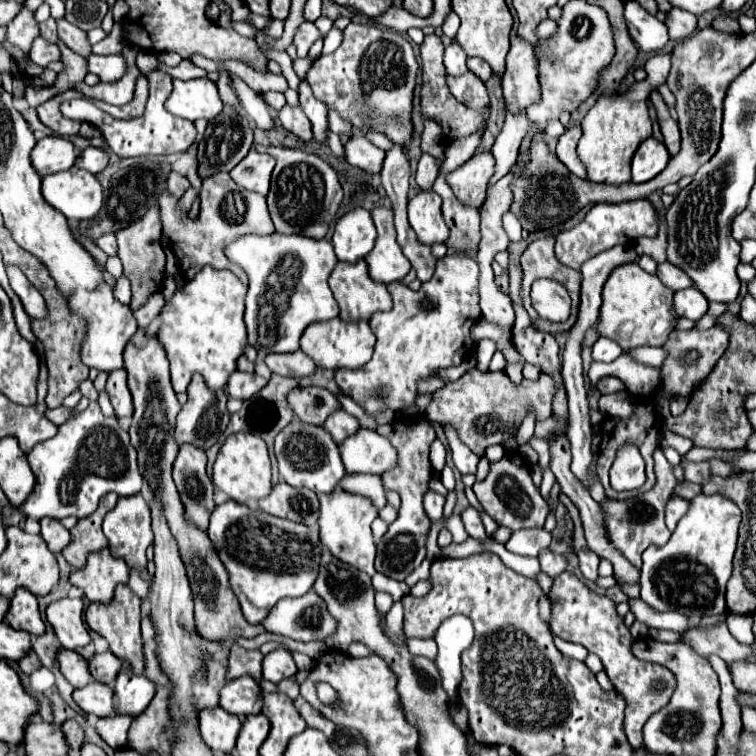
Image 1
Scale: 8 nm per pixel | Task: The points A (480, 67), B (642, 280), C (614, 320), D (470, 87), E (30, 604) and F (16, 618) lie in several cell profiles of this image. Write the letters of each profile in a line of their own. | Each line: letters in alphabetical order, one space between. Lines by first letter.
A
B C
D
E F

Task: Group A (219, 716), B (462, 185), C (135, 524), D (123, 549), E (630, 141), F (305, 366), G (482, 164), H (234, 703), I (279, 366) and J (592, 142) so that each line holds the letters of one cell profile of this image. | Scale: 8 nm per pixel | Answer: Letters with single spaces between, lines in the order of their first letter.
A
B G
C D
E J
F I
H

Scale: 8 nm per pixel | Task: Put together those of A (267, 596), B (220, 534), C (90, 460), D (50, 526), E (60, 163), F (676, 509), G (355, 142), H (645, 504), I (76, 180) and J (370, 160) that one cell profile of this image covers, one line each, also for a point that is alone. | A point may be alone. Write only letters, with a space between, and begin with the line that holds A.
A B
C
D
E
F
G J
H
I

